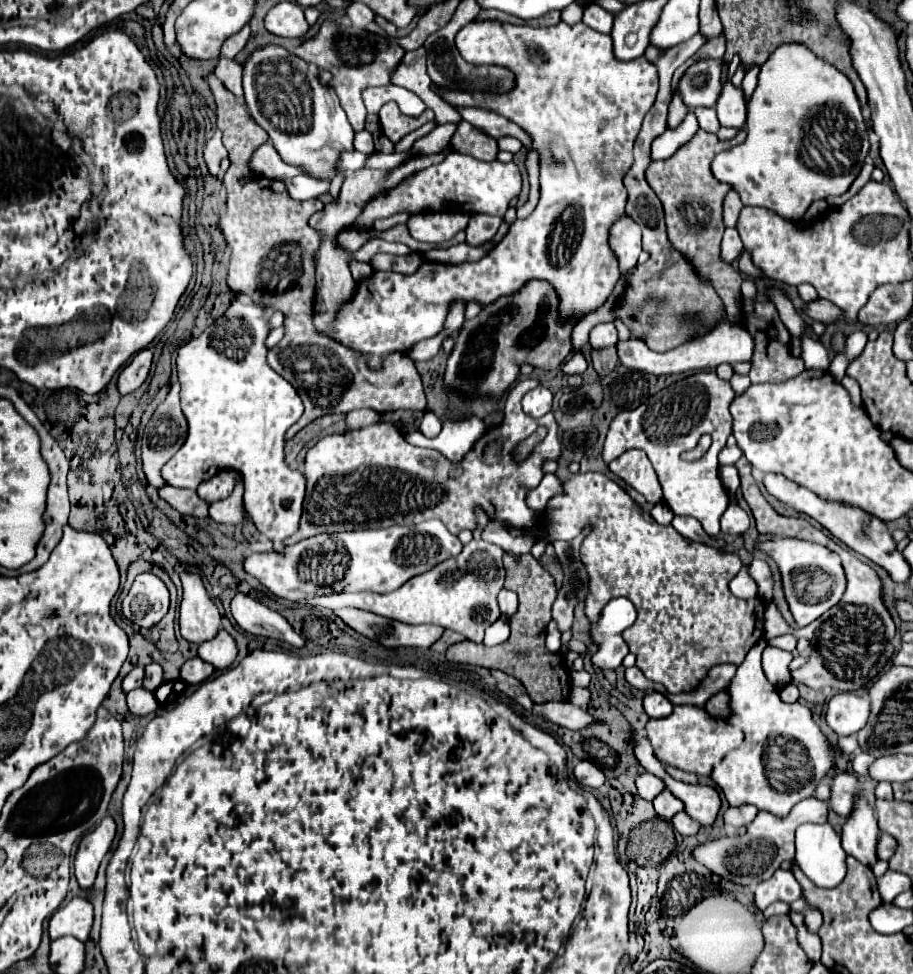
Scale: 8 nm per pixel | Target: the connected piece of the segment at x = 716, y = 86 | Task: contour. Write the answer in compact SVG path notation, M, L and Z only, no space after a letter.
M721 59L693 63L679 79L677 93L689 109L715 107L721 93Z

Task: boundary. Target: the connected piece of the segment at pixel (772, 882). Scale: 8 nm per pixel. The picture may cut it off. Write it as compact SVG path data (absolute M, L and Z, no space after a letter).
M777 869L771 879L761 881L755 889L755 905L763 911L773 901L787 901L793 903L801 895L801 885L793 877L791 871Z

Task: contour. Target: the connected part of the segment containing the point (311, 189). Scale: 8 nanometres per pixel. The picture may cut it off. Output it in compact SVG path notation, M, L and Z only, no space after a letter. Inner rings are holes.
M297 175L297 177L285 179L283 183L287 187L289 197L301 201L301 199L311 199L311 197L319 197L327 193L331 180L309 179L305 175ZM317 191L323 191L323 193L317 193Z

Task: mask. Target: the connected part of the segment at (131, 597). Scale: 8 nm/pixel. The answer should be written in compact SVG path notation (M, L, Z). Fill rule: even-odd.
M143 573L133 581L127 597L123 599L121 611L133 625L151 629L163 619L167 609L169 591L165 583L151 573Z

